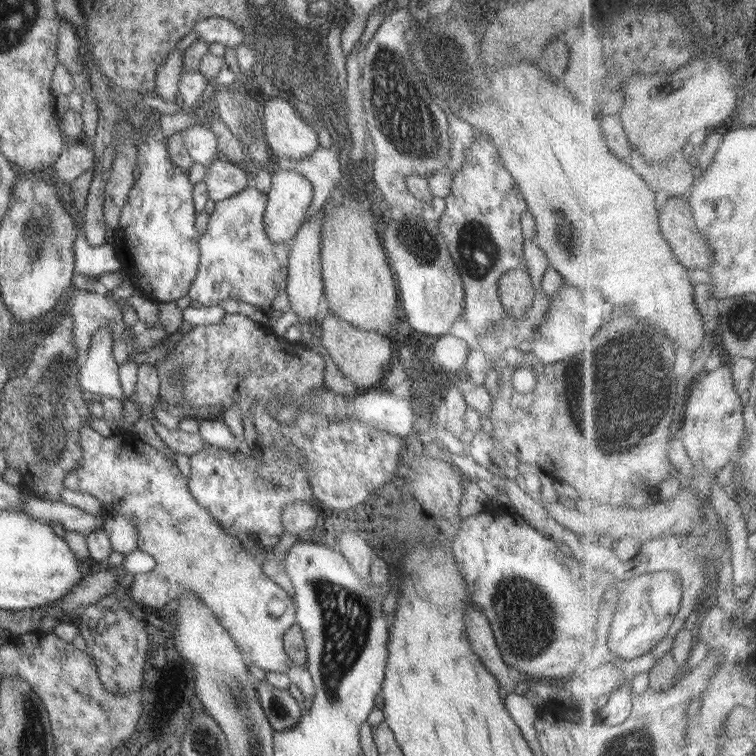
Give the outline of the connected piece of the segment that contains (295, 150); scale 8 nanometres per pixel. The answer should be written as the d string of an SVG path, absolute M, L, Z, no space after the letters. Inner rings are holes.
M275 94L266 97L262 99L262 113L265 141L274 159L300 160L319 147L315 125L302 117L291 100L286 101Z

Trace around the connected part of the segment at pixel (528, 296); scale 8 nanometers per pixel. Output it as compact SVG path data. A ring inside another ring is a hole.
M513 269L498 280L499 299L506 316L523 318L528 314L534 300L534 286L530 274L524 269Z

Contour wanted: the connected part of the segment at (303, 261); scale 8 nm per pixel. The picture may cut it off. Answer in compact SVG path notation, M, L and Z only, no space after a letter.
M324 208L314 217L304 220L302 227L296 233L296 237L289 243L287 264L287 299L291 304L291 311L296 313L296 326L306 328L310 321L315 320L318 313L320 298L324 296L323 278L321 274L320 250L322 241L322 220L324 220Z

